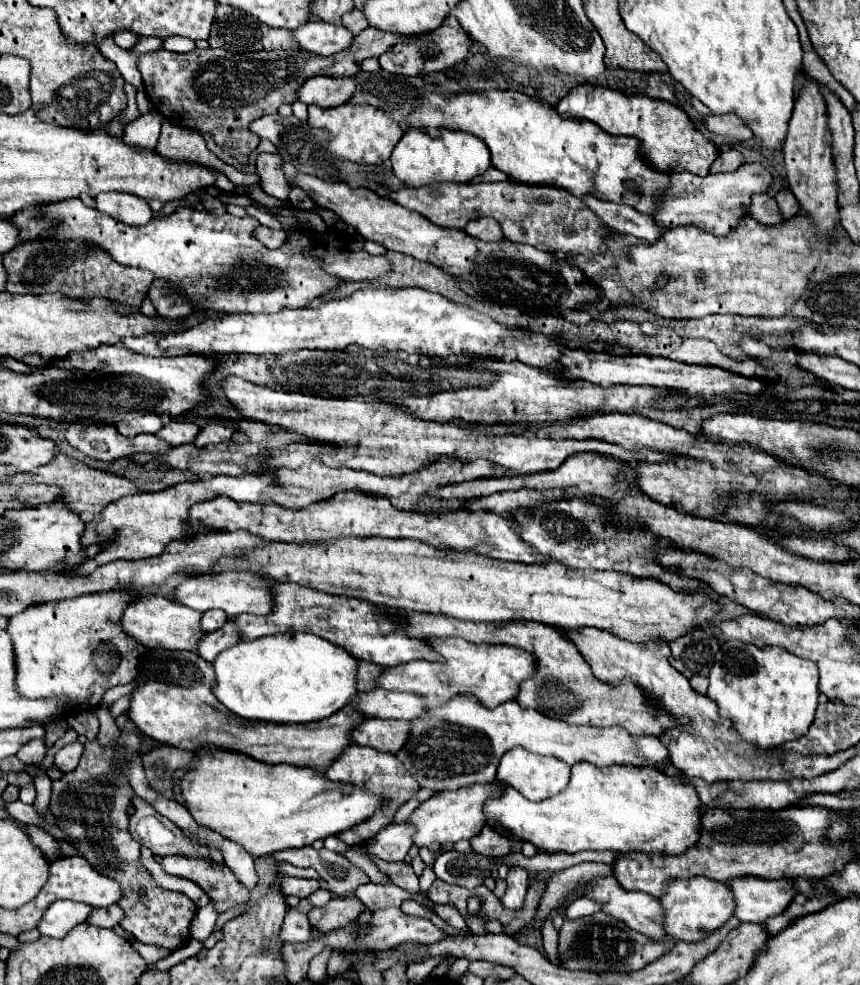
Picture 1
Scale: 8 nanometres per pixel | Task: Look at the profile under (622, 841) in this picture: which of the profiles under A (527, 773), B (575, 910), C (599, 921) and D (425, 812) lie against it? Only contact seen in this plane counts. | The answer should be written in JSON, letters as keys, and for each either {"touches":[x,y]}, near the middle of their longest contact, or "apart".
{"A":{"touches":[545,798]},"B":"apart","C":"apart","D":{"touches":[484,803]}}

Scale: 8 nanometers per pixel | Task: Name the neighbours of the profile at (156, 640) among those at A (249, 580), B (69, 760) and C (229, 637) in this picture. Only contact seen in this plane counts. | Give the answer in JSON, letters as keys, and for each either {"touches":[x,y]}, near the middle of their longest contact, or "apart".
{"A":{"touches":[186,606]},"B":"apart","C":{"touches":[197,641]}}

